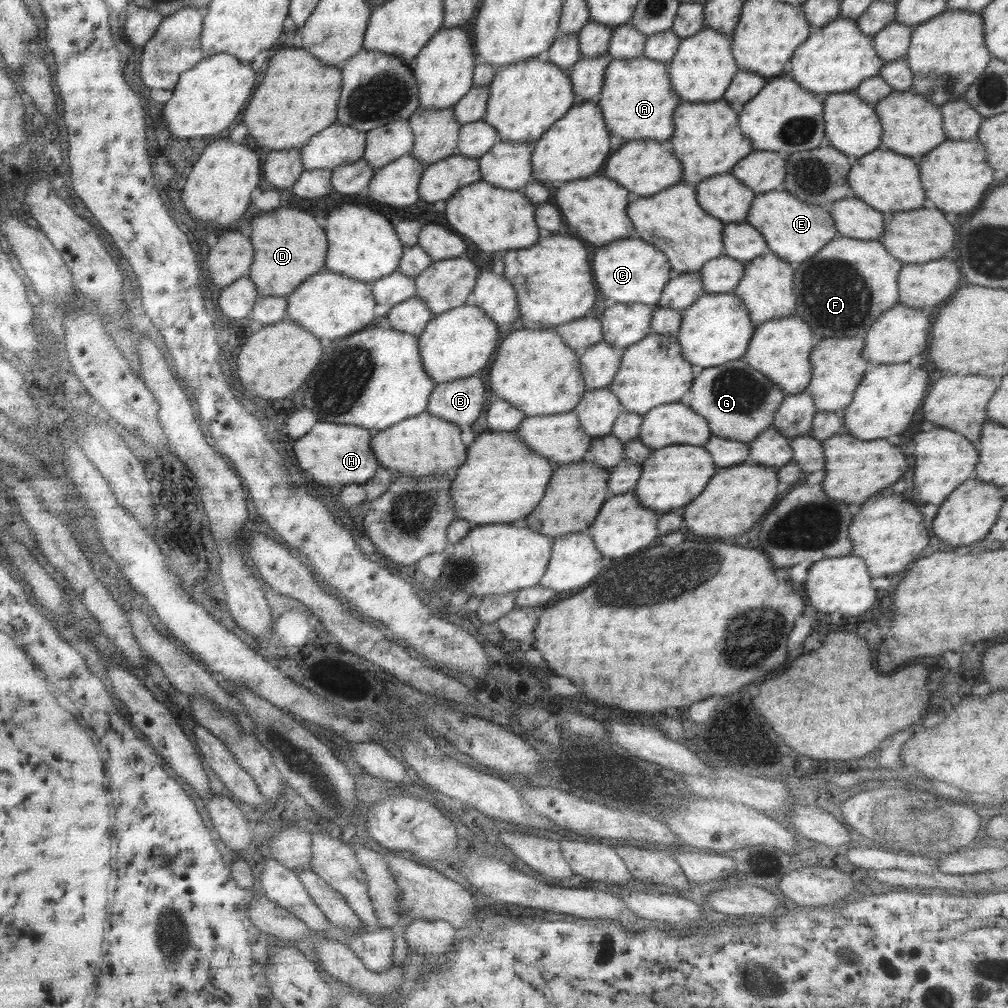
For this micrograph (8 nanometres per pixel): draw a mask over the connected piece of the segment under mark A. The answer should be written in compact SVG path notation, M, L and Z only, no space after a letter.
M644 56L610 60L597 101L611 136L620 136L626 142L668 140L674 134L672 114L681 103L681 98L673 89L668 64Z

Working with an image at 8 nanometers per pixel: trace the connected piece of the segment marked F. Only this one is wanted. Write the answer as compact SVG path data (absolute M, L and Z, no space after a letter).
M836 236L832 239L818 254L812 256L812 258L807 258L804 262L800 264L792 263L792 266L795 267L794 273L794 294L796 295L797 300L797 309L794 315L797 317L803 318L804 322L812 329L814 333L814 340L816 342L821 341L826 338L865 338L865 334L868 332L872 323L883 313L886 312L889 308L892 308L894 305L899 302L899 288L898 288L898 275L903 267L903 262L900 262L897 258L894 258L892 254L885 249L885 246L881 243L880 240L876 241L863 241L855 238L848 238L842 236Z

